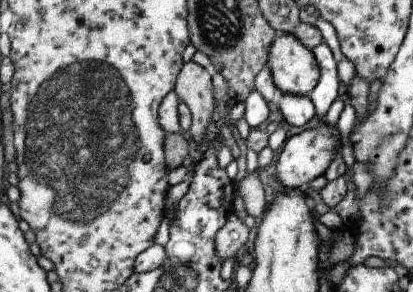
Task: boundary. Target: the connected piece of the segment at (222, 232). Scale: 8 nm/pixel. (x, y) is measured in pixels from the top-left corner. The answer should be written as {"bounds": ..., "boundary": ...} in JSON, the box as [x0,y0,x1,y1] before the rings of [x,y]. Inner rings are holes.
{"bounds":[214,214,249,262],"boundary":[[[234,214],[229,216],[226,223],[214,234],[214,250],[220,262],[236,257],[248,240],[249,229]]]}

